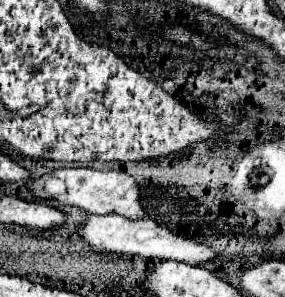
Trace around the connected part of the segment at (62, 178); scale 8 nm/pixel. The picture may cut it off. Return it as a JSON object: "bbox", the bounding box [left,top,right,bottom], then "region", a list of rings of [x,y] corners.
{"bbox":[27,167,145,217],"region":[[[77,167],[77,169],[57,169],[49,175],[43,175],[27,185],[27,189],[37,195],[39,199],[55,199],[61,205],[75,205],[83,209],[85,213],[95,213],[95,215],[107,215],[107,213],[121,213],[125,217],[145,217],[145,211],[141,207],[141,187],[137,181],[119,171],[97,171],[97,169],[87,169],[87,167]]]}

